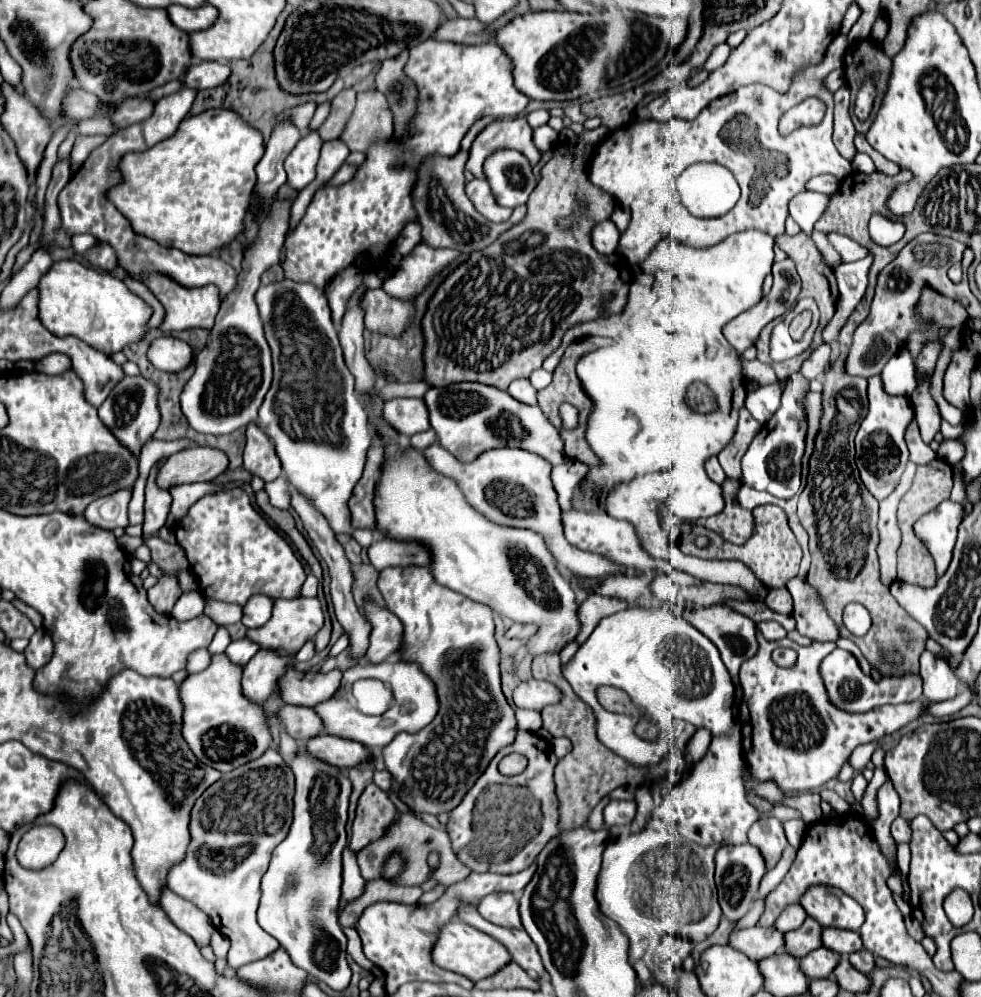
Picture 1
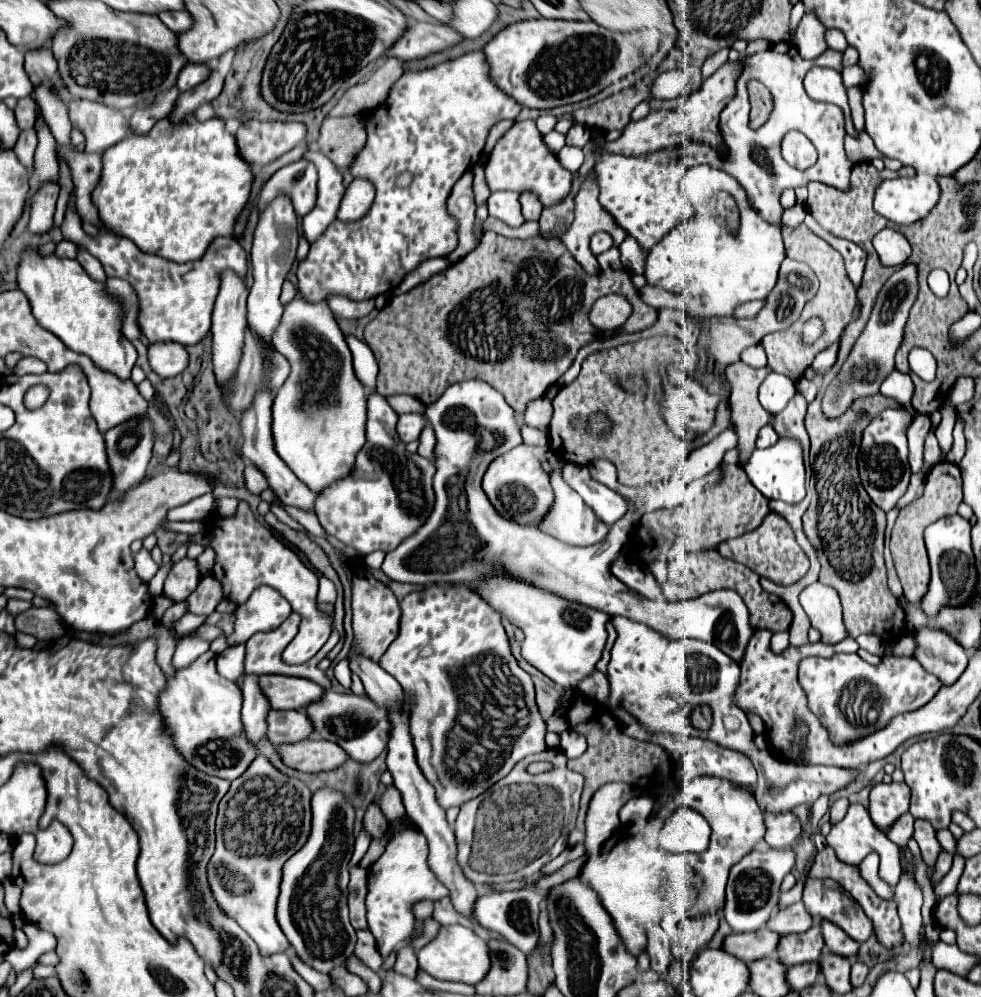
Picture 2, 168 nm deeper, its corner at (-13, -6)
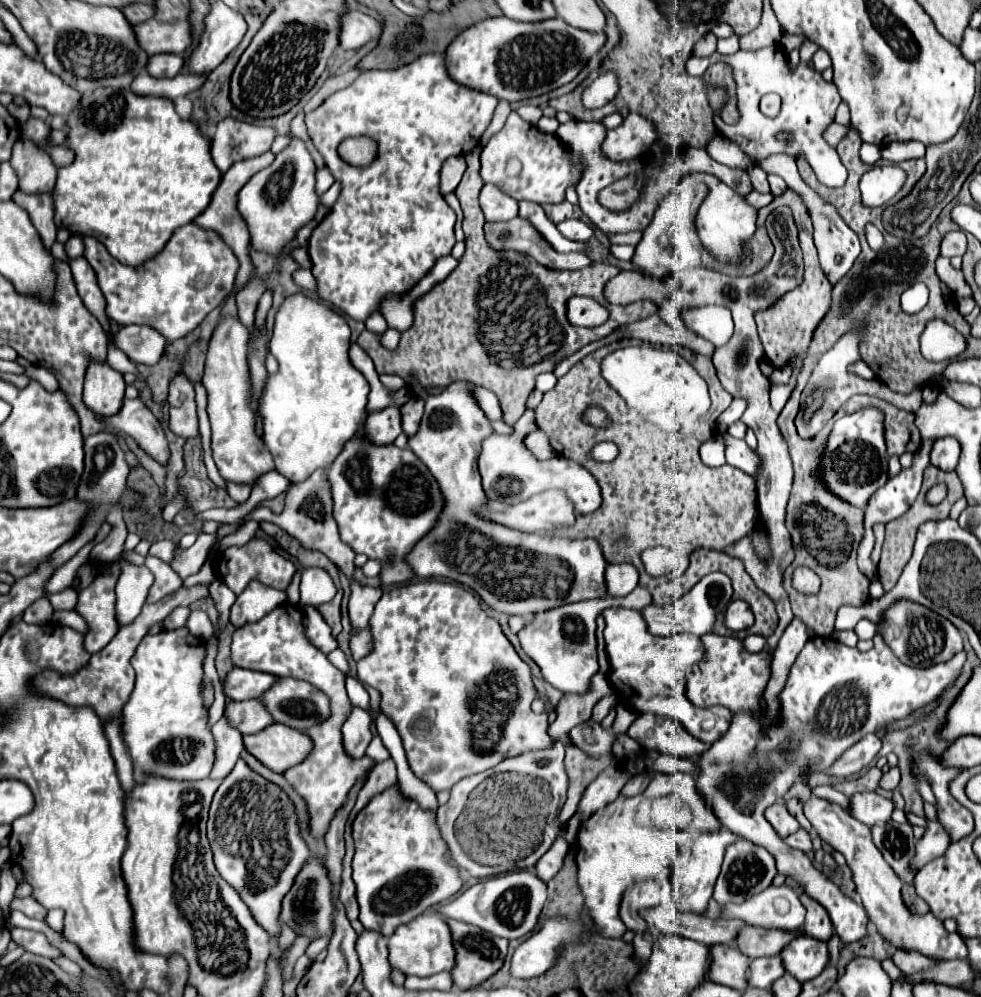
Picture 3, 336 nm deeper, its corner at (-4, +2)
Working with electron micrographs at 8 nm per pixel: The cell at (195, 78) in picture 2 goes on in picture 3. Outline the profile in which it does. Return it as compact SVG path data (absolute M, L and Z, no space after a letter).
M155 54L147 60L147 74L153 78L175 78L183 68L183 58L179 54Z

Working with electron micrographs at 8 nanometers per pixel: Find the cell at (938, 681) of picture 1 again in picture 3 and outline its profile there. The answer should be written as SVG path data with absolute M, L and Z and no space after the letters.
M911 600L893 602L877 624L877 632L883 636L885 644L893 650L893 654L913 668L929 668L939 662L951 660L959 650L963 650L961 632L943 616L929 610L923 604Z

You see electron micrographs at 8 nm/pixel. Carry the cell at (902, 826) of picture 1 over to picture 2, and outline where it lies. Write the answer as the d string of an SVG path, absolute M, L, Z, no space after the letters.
M904 814L904 818L900 818L896 826L892 826L892 832L888 830L888 838L900 848L906 846L912 836L914 836L914 816L912 814Z

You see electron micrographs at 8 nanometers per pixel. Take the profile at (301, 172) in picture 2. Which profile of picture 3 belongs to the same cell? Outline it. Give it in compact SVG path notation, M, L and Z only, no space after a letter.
M295 136L289 146L275 156L273 164L253 174L237 194L237 210L249 228L253 248L269 256L281 256L295 234L315 218L317 208L319 196L315 194L315 164L305 142Z

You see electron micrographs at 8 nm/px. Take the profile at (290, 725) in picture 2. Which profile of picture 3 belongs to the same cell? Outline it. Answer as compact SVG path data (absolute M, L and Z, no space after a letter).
M257 698L229 702L225 706L223 716L227 718L229 726L239 730L241 734L255 734L255 732L267 728L267 724L273 724L271 714L267 714L265 706Z

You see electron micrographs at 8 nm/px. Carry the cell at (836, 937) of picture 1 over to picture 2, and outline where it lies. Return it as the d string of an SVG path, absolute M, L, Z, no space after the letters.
M824 920L822 922L822 934L824 934L826 948L832 954L838 954L838 956L844 956L844 958L850 958L850 960L856 960L858 958L860 944L856 940L852 940L842 928L838 928L836 924Z

